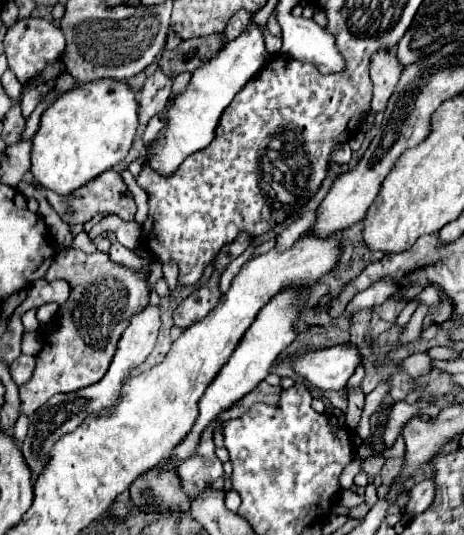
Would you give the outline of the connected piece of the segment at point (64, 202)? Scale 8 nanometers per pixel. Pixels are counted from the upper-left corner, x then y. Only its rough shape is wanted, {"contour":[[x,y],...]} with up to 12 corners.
{"contour":[[102,172],[70,196],[42,190],[58,216],[74,224],[96,212],[134,220],[136,202],[122,176]]}

